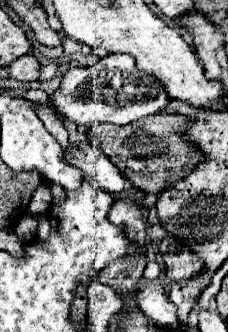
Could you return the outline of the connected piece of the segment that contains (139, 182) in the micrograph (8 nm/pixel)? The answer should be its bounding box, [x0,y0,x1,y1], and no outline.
[88,113,202,193]

